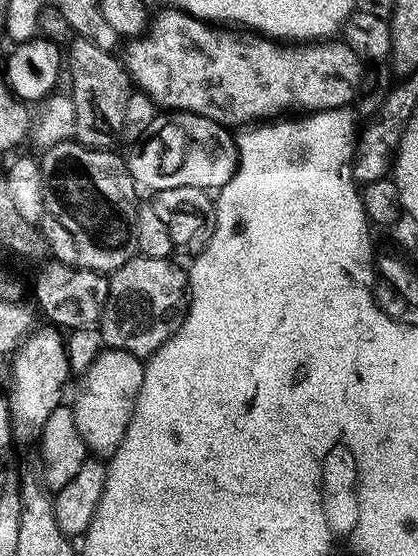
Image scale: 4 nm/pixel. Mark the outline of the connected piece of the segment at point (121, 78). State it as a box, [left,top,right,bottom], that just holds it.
[68,38,134,132]

